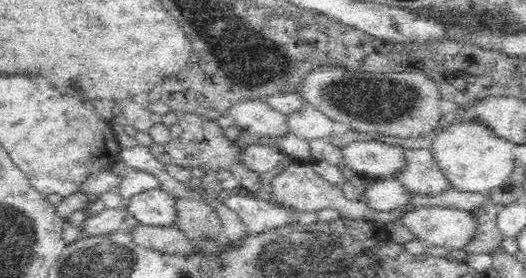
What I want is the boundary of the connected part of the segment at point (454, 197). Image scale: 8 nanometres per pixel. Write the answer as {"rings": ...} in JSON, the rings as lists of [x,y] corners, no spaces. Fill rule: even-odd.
{"rings":[[[453,188],[438,196],[421,197],[419,194],[414,194],[412,197],[412,207],[453,207],[472,212],[473,210],[481,209],[485,204],[492,204],[488,191],[473,193]]]}

